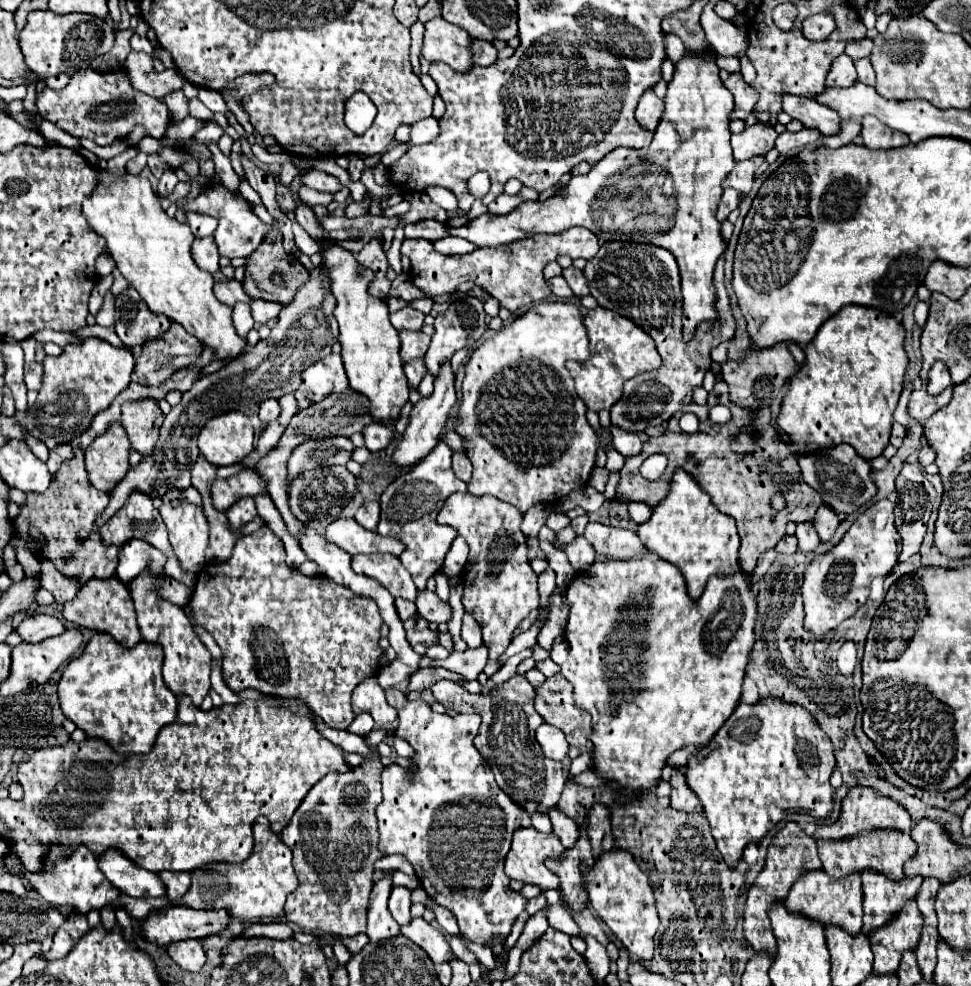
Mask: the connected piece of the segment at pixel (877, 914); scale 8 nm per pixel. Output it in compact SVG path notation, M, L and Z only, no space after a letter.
M876 869L862 871L864 889L864 933L884 925L894 913L898 913L904 901L914 899L922 883L922 877L902 877L900 881L886 877Z

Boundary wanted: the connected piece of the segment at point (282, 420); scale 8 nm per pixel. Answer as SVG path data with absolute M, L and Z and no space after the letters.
M288 393L288 395L280 397L278 403L280 403L280 417L278 417L278 423L284 425L284 427L288 427L290 419L292 419L292 417L296 415L296 411L298 411L298 401L296 401L294 393Z

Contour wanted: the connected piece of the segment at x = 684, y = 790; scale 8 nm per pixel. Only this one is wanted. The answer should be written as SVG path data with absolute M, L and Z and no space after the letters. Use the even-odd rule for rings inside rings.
M678 767L672 769L670 785L672 785L670 805L672 805L674 809L682 809L682 811L702 811L696 793L692 793L692 789L690 789L688 783L686 783L684 773L682 773Z

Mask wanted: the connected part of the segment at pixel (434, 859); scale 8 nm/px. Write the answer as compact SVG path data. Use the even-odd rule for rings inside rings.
M388 687L388 689L386 689L386 699L388 699L388 703L398 711L398 721L400 721L400 723L398 723L398 727L396 727L396 735L404 737L404 739L416 749L416 757L414 757L412 761L418 765L418 771L408 771L408 769L404 769L404 767L396 765L396 763L386 765L386 769L382 771L382 795L384 795L384 799L382 799L382 803L376 807L378 831L380 831L378 849L380 849L380 853L384 853L384 855L394 855L394 853L396 853L396 855L404 855L404 857L412 863L412 867L414 867L414 871L416 871L416 875L418 875L422 887L426 889L426 893L428 893L438 905L450 909L450 911L456 915L460 931L462 931L468 939L472 939L472 941L476 941L476 943L482 943L482 945L490 945L490 943L494 941L494 943L490 945L490 949L494 951L494 955L498 955L498 953L502 951L502 939L506 939L506 937L510 935L510 929L512 929L516 917L524 911L524 907L526 907L526 903L528 903L528 899L522 897L520 891L510 889L510 879L508 879L508 875L504 873L504 857L506 857L506 853L508 853L508 849L510 849L510 841L512 841L514 829L518 829L520 825L530 825L530 813L528 813L522 805L518 805L516 801L512 801L512 799L498 787L498 783L494 781L494 775L492 775L492 771L490 771L490 765L484 761L484 757L480 755L480 751L474 747L474 737L476 737L478 727L480 727L480 715L456 715L456 717L450 717L450 715L447 714L434 713L434 711L430 709L430 705L424 703L422 699L408 699L404 693L400 693L400 691L394 689L394 687ZM406 773L412 773L412 775L414 775L414 779L412 779L410 785L408 785L408 781L406 781Z

